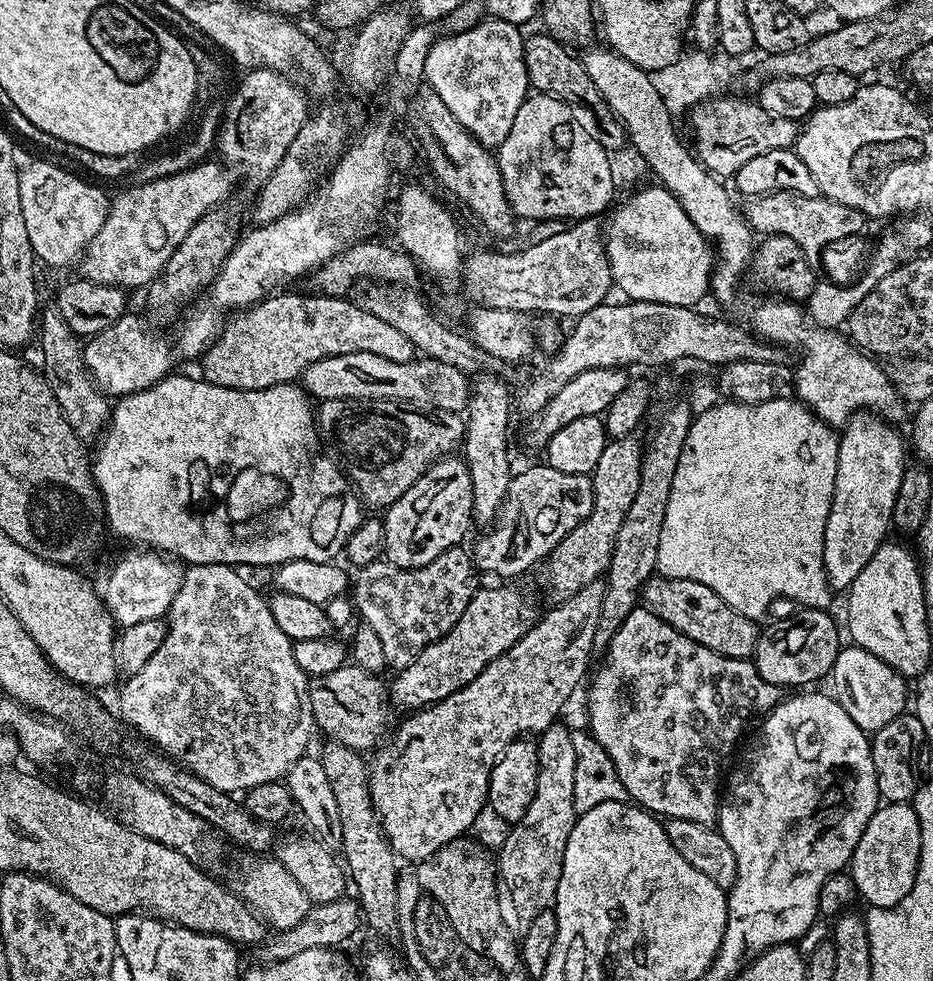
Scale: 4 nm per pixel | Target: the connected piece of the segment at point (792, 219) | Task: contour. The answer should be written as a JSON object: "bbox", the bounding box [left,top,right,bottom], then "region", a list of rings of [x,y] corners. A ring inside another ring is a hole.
{"bbox":[746,192,865,262],"region":[[[769,192],[766,196],[755,197],[749,204],[752,205],[746,208],[746,219],[753,233],[761,237],[791,238],[793,242],[798,242],[802,254],[806,254],[806,258],[813,262],[819,261],[820,252],[830,242],[847,236],[859,236],[865,231],[864,213],[827,198],[799,196],[793,192]]]}

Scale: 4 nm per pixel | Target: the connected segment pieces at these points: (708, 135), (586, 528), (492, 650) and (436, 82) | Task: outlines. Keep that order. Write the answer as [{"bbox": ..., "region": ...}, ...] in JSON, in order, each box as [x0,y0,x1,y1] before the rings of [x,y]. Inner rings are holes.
[{"bbox":[688,96,801,178],"region":[[[720,96],[709,98],[692,107],[688,112],[694,134],[692,141],[695,155],[708,171],[720,178],[733,177],[750,158],[770,150],[792,148],[800,134],[801,125],[790,118],[774,118],[766,114],[758,102],[734,100]],[[696,146],[696,148],[695,148]]]},{"bbox":[543,435,641,601],"region":[[[635,435],[621,436],[607,441],[598,458],[597,465],[590,473],[592,481],[592,509],[587,518],[543,561],[544,584],[556,595],[557,601],[567,600],[589,580],[603,577],[610,566],[610,558],[614,550],[614,538],[618,538],[618,526],[622,526],[622,518],[626,510],[630,510],[630,502],[634,502],[634,494],[638,494],[640,481],[641,441]]]},{"bbox":[387,587,542,710],"region":[[[481,587],[470,598],[470,606],[462,610],[462,618],[441,640],[427,644],[410,662],[410,666],[399,669],[387,685],[393,705],[407,710],[419,710],[440,700],[450,698],[462,686],[474,682],[478,674],[494,660],[510,650],[535,626],[542,615],[536,609],[536,600],[520,588]]]},{"bbox":[423,18,530,150],"region":[[[485,18],[481,20],[479,24],[475,24],[473,28],[465,32],[441,35],[436,43],[430,46],[430,54],[426,54],[426,66],[424,67],[423,79],[426,81],[427,87],[435,90],[438,94],[438,98],[442,98],[442,102],[446,102],[450,106],[450,114],[454,114],[454,118],[458,118],[458,122],[468,131],[469,135],[474,137],[483,148],[489,150],[499,149],[500,144],[506,142],[506,134],[510,134],[510,126],[514,126],[514,117],[518,114],[522,102],[528,99],[530,95],[528,75],[526,74],[526,68],[524,66],[525,37],[523,35],[520,36],[520,32],[521,29],[510,22]]]}]

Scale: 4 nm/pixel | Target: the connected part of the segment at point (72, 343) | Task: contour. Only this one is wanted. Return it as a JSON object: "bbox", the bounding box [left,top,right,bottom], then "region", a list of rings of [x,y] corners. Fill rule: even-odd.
{"bbox":[38,310,110,442],"region":[[[48,310],[48,313],[41,315],[38,320],[38,338],[40,334],[40,356],[44,359],[44,368],[42,375],[66,422],[70,422],[70,430],[81,442],[95,441],[108,427],[108,418],[110,415],[110,400],[103,392],[97,388],[96,383],[92,381],[92,375],[88,373],[84,366],[84,350],[81,337],[77,336],[66,322],[55,310]]]}

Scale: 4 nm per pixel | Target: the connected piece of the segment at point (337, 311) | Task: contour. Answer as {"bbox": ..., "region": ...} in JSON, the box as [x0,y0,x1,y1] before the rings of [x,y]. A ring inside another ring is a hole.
{"bbox":[203,292,417,390],"region":[[[292,292],[286,293],[285,296],[280,295],[269,295],[260,303],[252,305],[251,308],[237,311],[225,323],[215,342],[204,351],[203,379],[227,388],[258,390],[275,384],[291,384],[299,381],[303,377],[306,366],[318,362],[318,358],[326,358],[334,354],[365,352],[366,354],[379,354],[381,358],[390,358],[390,362],[410,362],[417,355],[417,349],[401,331],[394,330],[393,326],[382,322],[381,318],[376,318],[374,314],[357,307],[351,299],[323,294],[295,296]]]}

